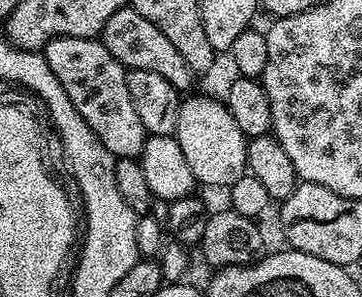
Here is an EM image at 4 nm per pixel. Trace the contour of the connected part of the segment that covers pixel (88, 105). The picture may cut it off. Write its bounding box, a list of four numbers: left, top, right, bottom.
[44,35,148,160]

